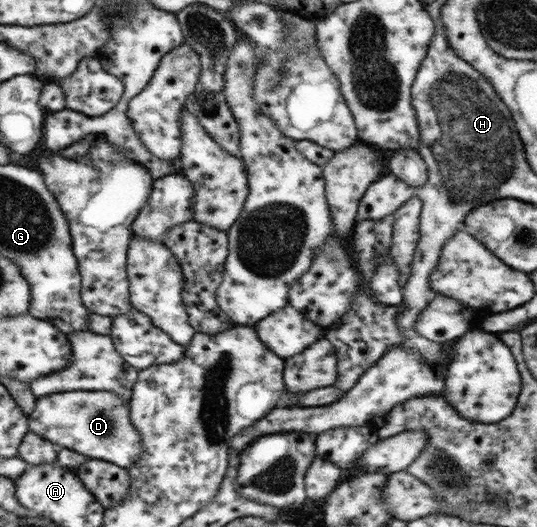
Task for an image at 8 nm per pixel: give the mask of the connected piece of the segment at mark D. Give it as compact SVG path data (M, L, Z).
M107 390L68 391L53 393L37 398L33 411L28 415L29 430L53 442L58 448L67 448L81 453L88 458L100 459L122 468L131 467L141 459L141 434L131 422L130 405L119 394Z

